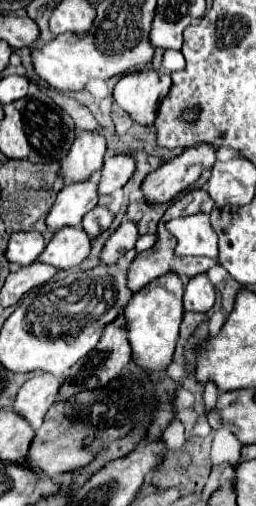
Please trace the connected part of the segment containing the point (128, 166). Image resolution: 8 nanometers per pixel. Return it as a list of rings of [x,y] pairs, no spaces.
[[[115,155],[107,157],[101,169],[101,179],[97,185],[99,195],[111,195],[113,191],[121,189],[133,175],[135,161],[131,155]]]

